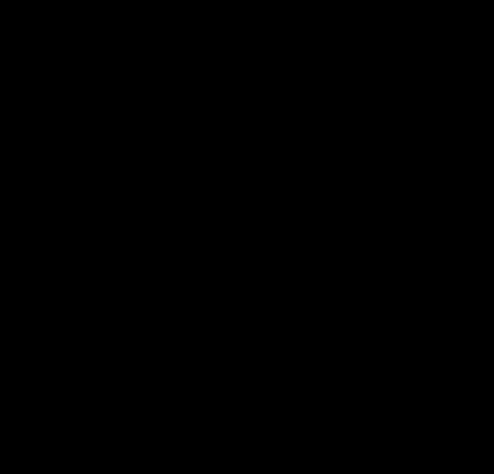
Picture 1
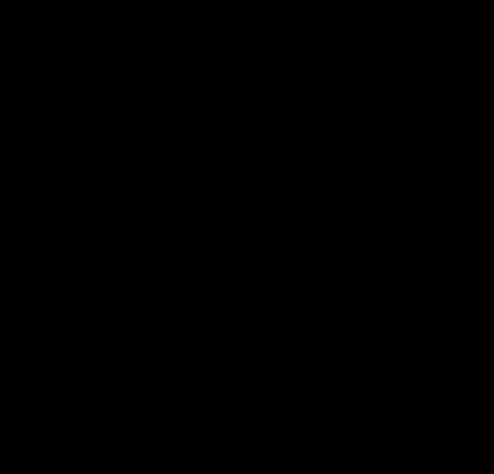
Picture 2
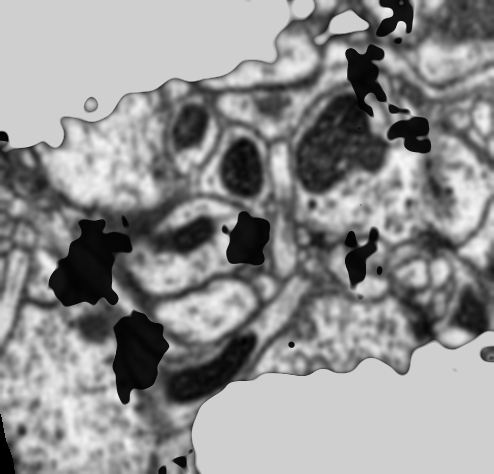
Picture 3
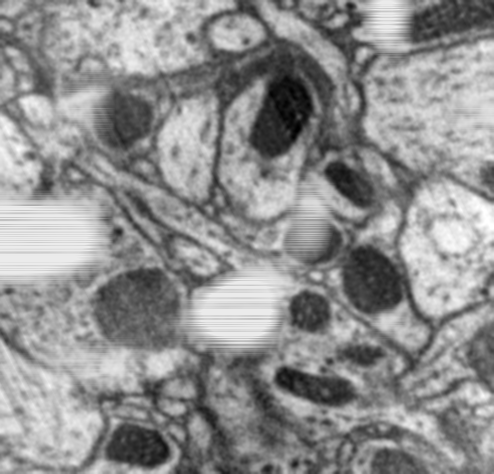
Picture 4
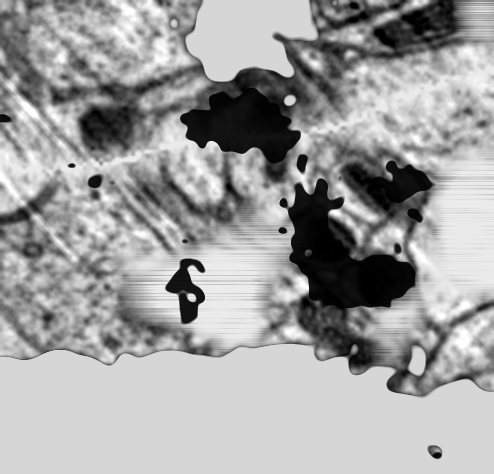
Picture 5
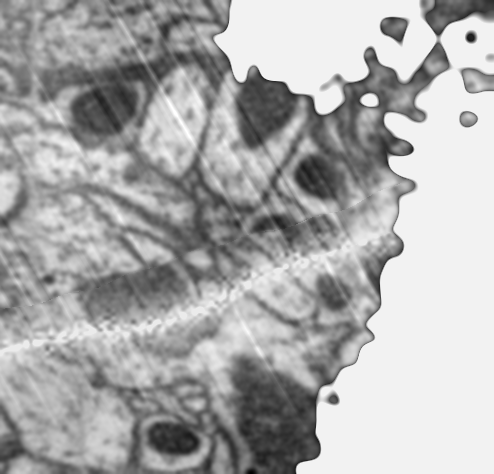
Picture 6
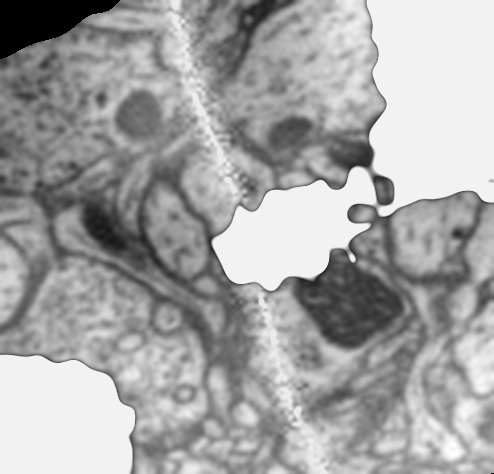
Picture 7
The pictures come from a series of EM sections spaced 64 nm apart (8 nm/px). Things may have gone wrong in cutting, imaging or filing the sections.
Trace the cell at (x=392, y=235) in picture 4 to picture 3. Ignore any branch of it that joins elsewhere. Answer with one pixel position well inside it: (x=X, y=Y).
(x=274, y=111)

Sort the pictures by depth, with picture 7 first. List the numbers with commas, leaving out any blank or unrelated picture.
7, 3, 5, 4, 6

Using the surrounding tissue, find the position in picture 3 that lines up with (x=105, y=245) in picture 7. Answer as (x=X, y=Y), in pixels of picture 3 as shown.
(x=220, y=380)

